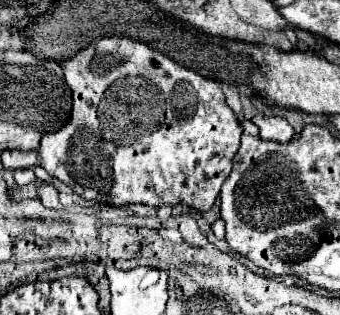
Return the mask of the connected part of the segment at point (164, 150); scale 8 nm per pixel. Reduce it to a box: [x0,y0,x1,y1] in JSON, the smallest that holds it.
[38,37,242,213]

